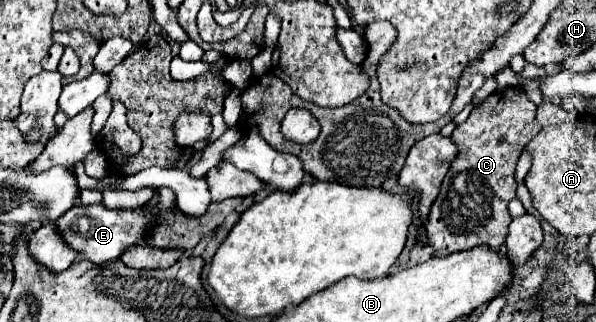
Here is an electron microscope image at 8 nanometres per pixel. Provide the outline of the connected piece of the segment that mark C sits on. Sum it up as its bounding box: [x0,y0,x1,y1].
[426,87,542,257]

